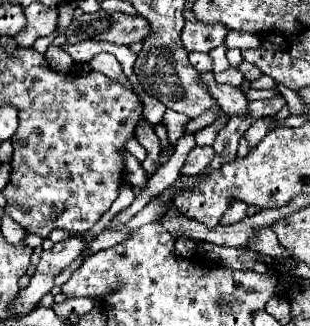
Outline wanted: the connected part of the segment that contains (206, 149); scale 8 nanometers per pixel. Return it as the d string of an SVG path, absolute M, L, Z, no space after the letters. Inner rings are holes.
M195 146L195 148L191 148L191 152L187 154L187 160L185 160L179 174L181 176L195 176L195 174L203 172L211 164L213 156L215 156L215 152L213 152L211 146Z

